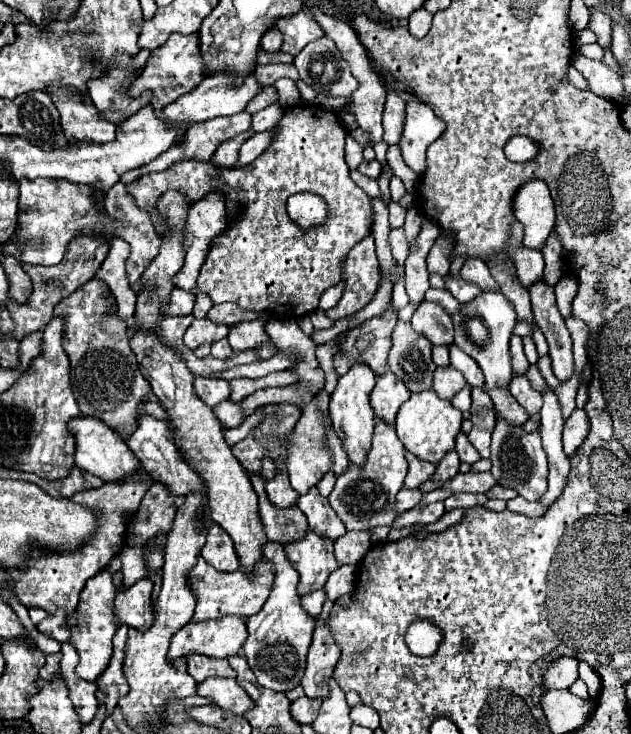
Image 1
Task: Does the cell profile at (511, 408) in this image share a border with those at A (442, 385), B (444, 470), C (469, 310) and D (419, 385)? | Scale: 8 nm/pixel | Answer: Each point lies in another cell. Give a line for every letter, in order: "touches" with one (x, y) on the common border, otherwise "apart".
A: apart
B: apart
C: touches (497, 386)
D: apart

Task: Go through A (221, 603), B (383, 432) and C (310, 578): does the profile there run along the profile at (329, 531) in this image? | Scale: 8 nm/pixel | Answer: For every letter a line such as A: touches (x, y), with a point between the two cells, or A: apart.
A: apart
B: touches (336, 514)
C: touches (321, 535)

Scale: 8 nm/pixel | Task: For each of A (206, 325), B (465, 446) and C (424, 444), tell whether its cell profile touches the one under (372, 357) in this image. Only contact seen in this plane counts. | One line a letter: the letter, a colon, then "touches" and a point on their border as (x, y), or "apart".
A: apart
B: apart
C: apart

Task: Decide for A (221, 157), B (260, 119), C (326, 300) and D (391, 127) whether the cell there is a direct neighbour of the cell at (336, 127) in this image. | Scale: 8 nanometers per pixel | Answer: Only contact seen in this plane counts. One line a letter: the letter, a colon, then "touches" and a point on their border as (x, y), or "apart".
A: touches (219, 167)
B: touches (280, 119)
C: touches (327, 289)
D: apart

